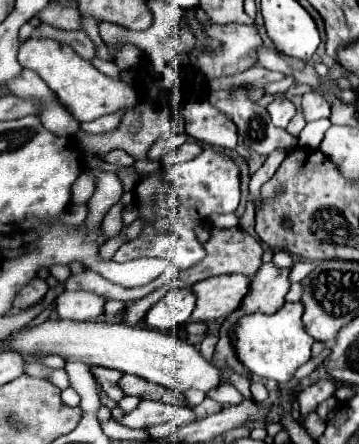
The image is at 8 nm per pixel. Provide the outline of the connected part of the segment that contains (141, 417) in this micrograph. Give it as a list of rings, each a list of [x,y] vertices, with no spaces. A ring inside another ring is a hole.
[[[141,400],[133,412],[123,414],[121,418],[115,418],[115,422],[123,424],[127,428],[147,428],[147,426],[155,426],[155,424],[163,424],[163,422],[173,422],[177,428],[181,428],[181,424],[189,424],[195,418],[197,416],[189,408],[171,406],[165,402]]]

